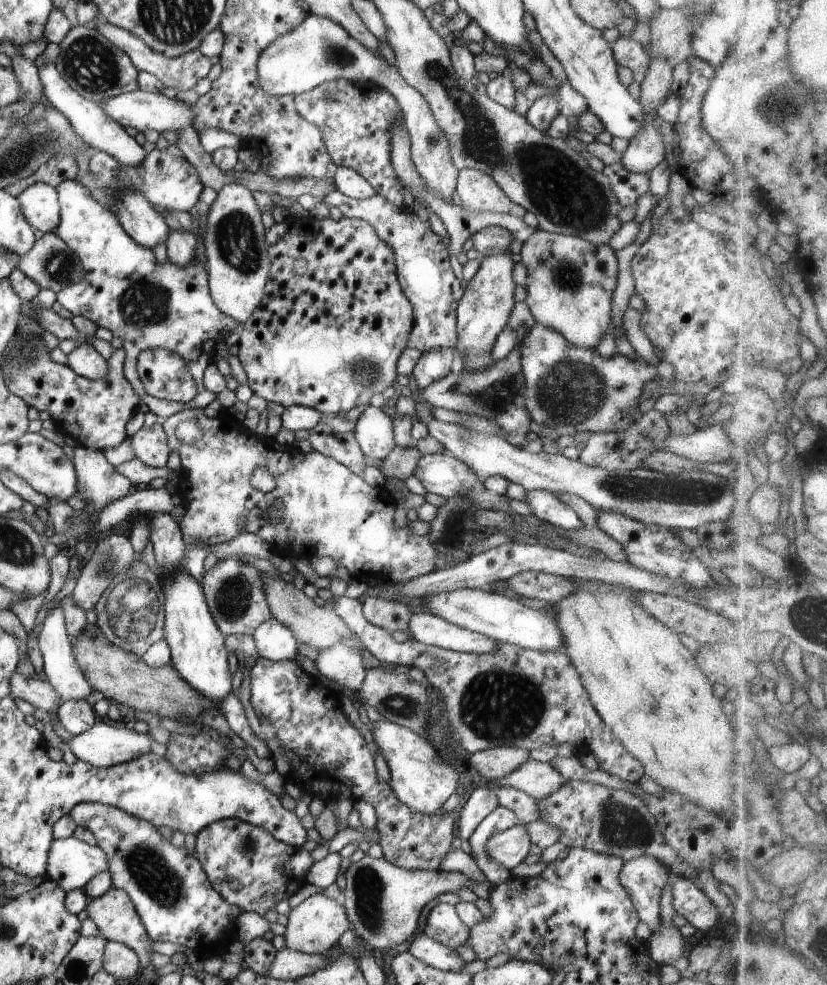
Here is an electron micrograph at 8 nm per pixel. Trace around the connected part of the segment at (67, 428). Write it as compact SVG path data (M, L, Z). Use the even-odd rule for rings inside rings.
M16 335L8 341L1 356L1 373L6 388L17 397L20 397L29 407L39 412L48 412L51 420L56 424L54 430L59 431L63 437L71 436L76 446L86 447L95 451L105 451L118 446L126 440L126 424L136 414L140 406L140 397L130 386L123 373L125 363L124 349L116 346L114 352L107 359L108 372L104 378L90 380L76 374L68 365L52 360L50 350L45 341L32 335Z

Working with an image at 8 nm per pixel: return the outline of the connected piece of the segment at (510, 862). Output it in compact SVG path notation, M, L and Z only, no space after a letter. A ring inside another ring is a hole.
M518 822L512 828L492 836L487 842L486 850L492 860L511 871L524 862L530 845L527 824Z

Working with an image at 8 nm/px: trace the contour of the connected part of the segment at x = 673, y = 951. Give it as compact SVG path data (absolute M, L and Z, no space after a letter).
M661 922L661 926L653 931L649 939L650 958L659 966L672 964L683 956L684 937L679 928Z

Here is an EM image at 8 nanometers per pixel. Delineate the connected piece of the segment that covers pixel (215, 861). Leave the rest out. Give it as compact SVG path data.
M224 819L211 822L196 834L196 856L202 865L212 888L231 905L236 905L242 913L257 912L263 916L272 907L276 907L281 900L288 900L306 884L306 872L315 863L306 850L294 848L276 840L269 832L256 825L239 821L238 819Z

